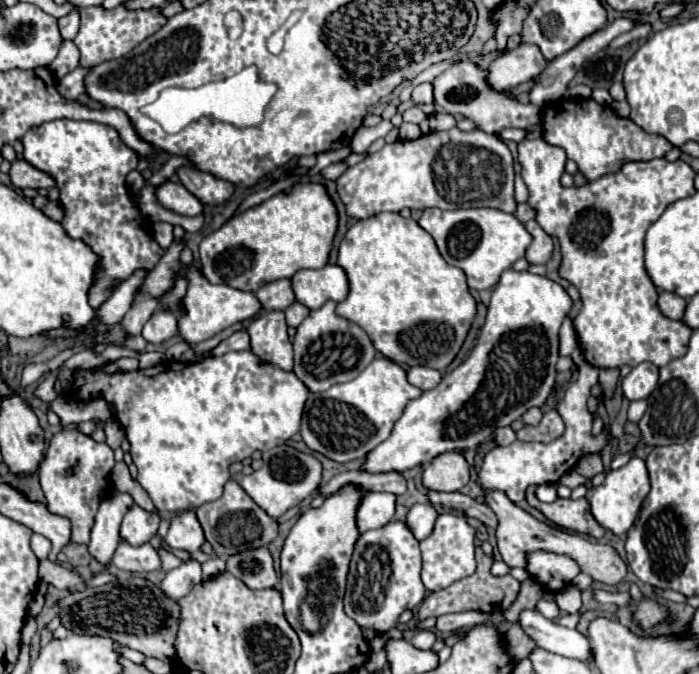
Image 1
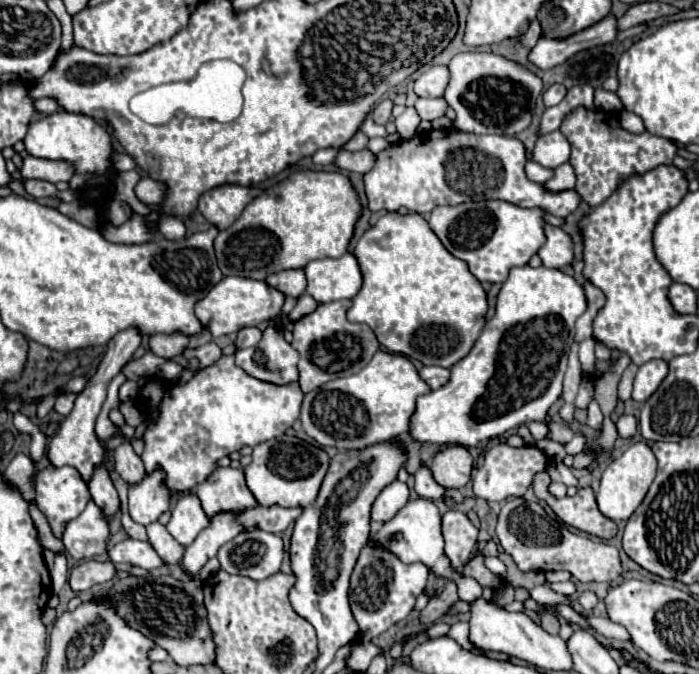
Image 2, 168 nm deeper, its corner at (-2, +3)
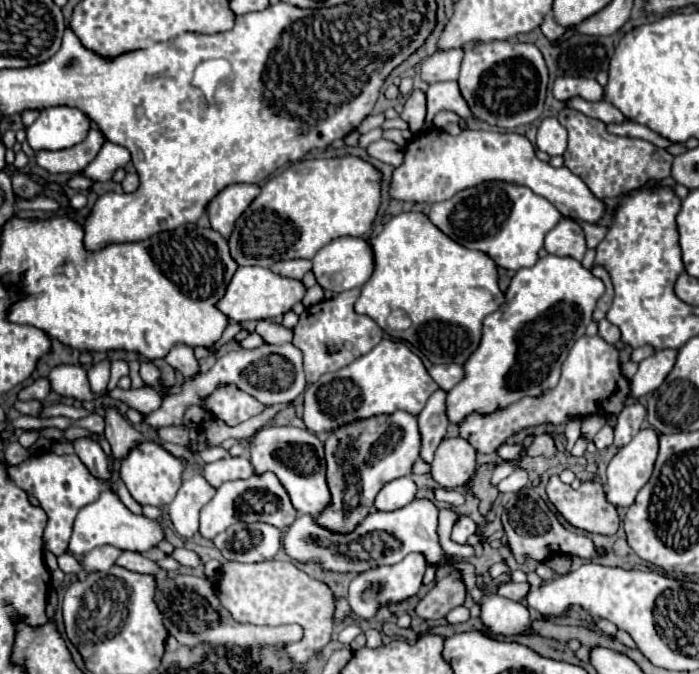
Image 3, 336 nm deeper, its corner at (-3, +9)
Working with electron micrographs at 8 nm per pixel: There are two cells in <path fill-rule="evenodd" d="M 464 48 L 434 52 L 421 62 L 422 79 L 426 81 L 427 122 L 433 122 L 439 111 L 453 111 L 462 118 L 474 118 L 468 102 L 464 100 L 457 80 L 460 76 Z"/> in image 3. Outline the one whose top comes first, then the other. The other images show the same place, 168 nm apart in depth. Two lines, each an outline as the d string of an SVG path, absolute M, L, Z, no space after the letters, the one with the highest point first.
M464 48L436 51L425 58L419 67L419 70L422 69L422 79L426 81L424 85L458 80L463 58Z
M457 80L436 82L425 87L425 95L427 97L427 122L433 122L434 116L439 111L453 111L462 118L474 118L468 102L464 100L460 86Z

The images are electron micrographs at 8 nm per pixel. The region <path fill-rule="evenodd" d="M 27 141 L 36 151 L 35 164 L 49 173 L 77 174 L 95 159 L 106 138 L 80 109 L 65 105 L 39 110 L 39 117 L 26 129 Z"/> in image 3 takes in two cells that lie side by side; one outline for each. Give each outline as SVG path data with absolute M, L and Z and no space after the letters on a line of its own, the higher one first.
M62 105L39 110L38 119L25 131L34 151L57 151L84 141L92 126L80 109Z
M92 126L81 143L68 149L38 151L33 163L52 174L74 175L82 172L95 159L106 141L99 128Z

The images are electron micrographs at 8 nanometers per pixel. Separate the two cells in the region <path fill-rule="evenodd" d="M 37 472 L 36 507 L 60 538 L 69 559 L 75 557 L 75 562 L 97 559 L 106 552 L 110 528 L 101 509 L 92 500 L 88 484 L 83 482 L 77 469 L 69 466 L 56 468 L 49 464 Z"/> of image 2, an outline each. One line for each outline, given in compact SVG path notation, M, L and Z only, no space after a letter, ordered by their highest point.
M49 464L46 468L37 472L36 507L45 515L53 533L61 538L62 528L65 524L72 519L76 519L92 499L88 484L83 482L77 469L69 466L56 468Z
M91 499L76 519L65 524L60 540L69 559L75 557L75 562L97 559L106 552L109 529L101 509Z

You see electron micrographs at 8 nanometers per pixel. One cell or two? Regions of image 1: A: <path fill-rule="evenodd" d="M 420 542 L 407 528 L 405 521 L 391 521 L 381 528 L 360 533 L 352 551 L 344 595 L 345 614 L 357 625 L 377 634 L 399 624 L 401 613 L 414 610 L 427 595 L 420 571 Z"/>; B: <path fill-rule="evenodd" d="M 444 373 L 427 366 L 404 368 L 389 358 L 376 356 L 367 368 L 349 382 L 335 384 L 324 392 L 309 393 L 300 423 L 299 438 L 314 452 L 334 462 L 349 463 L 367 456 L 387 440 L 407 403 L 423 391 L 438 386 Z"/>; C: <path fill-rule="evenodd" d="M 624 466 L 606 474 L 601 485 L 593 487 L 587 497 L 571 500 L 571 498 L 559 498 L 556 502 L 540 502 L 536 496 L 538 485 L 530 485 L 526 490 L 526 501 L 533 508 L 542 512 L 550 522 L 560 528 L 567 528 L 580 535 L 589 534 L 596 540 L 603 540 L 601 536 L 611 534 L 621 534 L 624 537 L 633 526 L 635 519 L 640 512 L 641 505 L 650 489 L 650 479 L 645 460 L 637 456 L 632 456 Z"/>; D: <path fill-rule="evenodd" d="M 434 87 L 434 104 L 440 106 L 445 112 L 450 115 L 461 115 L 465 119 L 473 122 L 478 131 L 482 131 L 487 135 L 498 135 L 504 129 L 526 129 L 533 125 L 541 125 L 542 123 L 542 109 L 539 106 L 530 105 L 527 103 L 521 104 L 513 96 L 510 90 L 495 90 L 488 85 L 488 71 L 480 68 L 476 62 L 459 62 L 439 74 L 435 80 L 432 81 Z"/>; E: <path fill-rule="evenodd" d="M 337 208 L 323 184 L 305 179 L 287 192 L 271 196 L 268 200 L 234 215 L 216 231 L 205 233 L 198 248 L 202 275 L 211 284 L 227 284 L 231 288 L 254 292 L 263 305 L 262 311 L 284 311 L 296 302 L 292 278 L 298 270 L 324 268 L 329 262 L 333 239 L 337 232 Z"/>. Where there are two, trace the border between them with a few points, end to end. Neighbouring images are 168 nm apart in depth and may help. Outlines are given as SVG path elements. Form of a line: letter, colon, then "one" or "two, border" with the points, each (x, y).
A: one
B: two, border (407, 369), (407, 379), (422, 391)
C: two, border (587, 496), (592, 516), (608, 532)
D: one
E: two, border (289, 279), (282, 277), (268, 281), (263, 283), (254, 293)

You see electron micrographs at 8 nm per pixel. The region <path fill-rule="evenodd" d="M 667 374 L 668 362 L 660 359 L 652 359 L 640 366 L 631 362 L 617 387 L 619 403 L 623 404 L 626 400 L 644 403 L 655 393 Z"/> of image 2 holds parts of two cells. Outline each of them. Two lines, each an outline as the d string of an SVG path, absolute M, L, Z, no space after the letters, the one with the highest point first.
M652 359L639 366L633 381L632 401L644 403L655 393L663 379L668 374L668 362Z
M631 362L626 371L624 371L617 387L619 403L623 404L626 400L628 400L628 402L632 401L633 381L638 370L639 366L636 366L635 363L633 364Z

